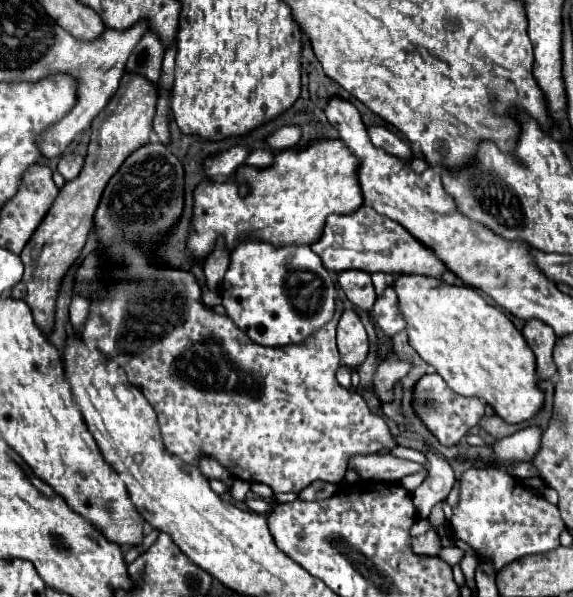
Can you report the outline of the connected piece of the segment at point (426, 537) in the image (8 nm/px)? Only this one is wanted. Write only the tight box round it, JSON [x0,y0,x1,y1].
[411,531,443,555]

